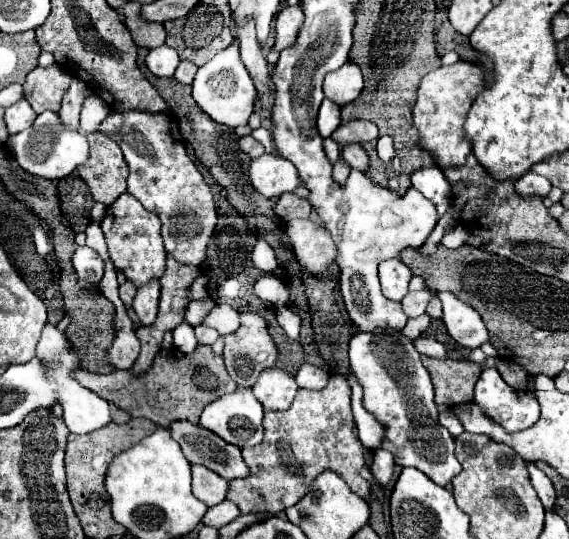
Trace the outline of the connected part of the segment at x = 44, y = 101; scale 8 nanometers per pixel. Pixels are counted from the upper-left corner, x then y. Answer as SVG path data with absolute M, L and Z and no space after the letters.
M57 63L51 67L35 67L23 83L23 93L35 113L43 113L47 109L57 113L71 79L71 73Z

